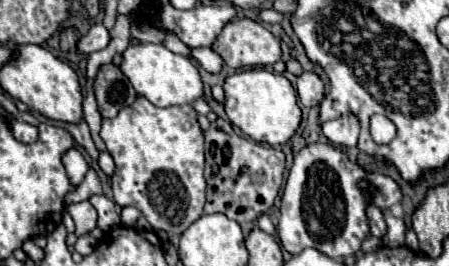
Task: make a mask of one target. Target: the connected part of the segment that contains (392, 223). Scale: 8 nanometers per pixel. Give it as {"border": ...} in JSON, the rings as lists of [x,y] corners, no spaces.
{"border":[[[383,210],[387,220],[387,234],[383,238],[385,246],[403,246],[405,244],[405,222],[401,218],[395,218],[389,210]]]}

